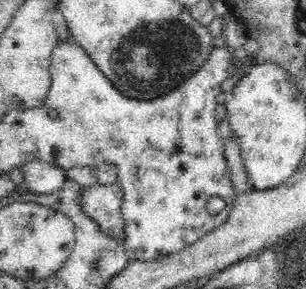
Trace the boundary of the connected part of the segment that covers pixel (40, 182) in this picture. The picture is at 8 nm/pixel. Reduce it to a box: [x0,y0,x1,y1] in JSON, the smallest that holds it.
[20,160,67,195]

